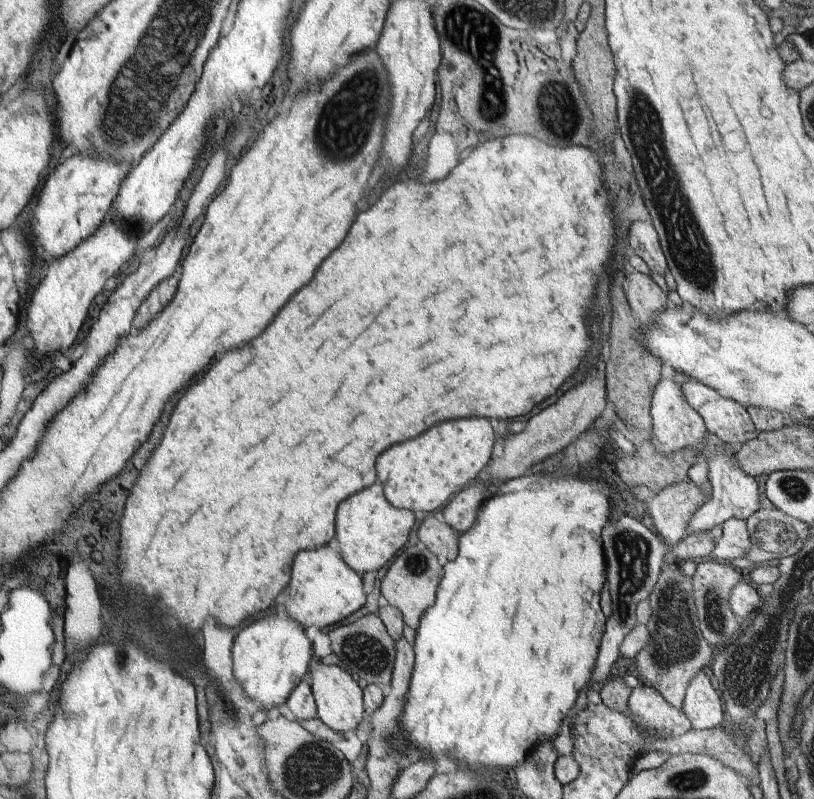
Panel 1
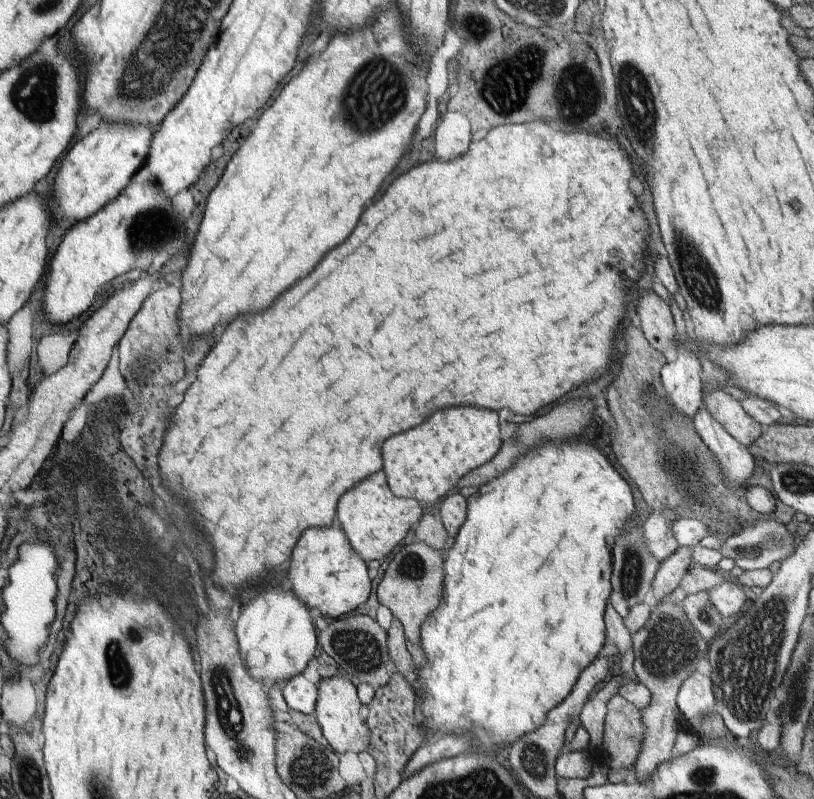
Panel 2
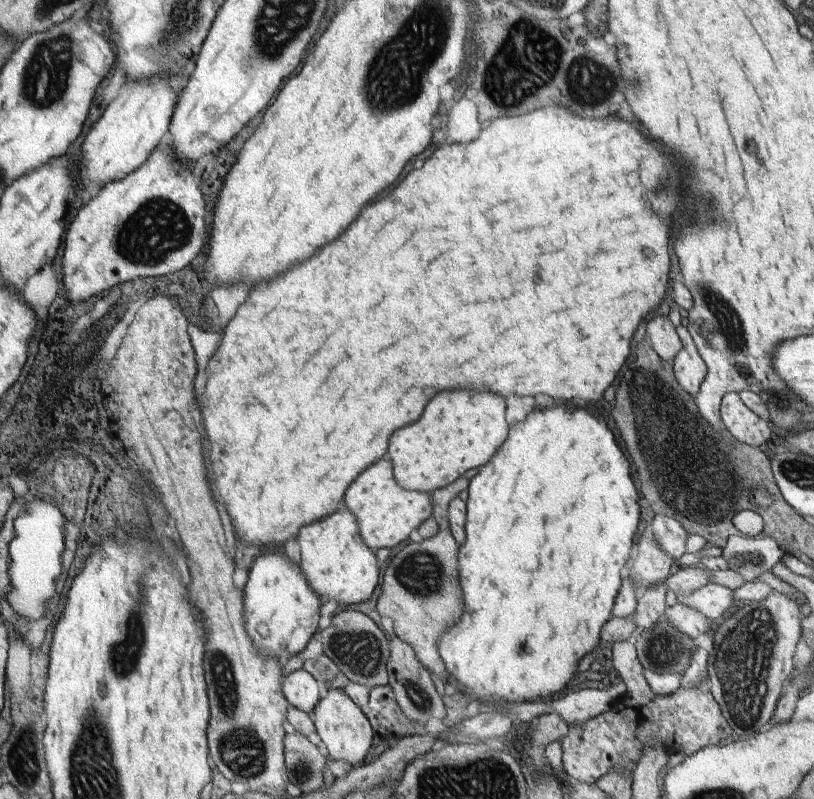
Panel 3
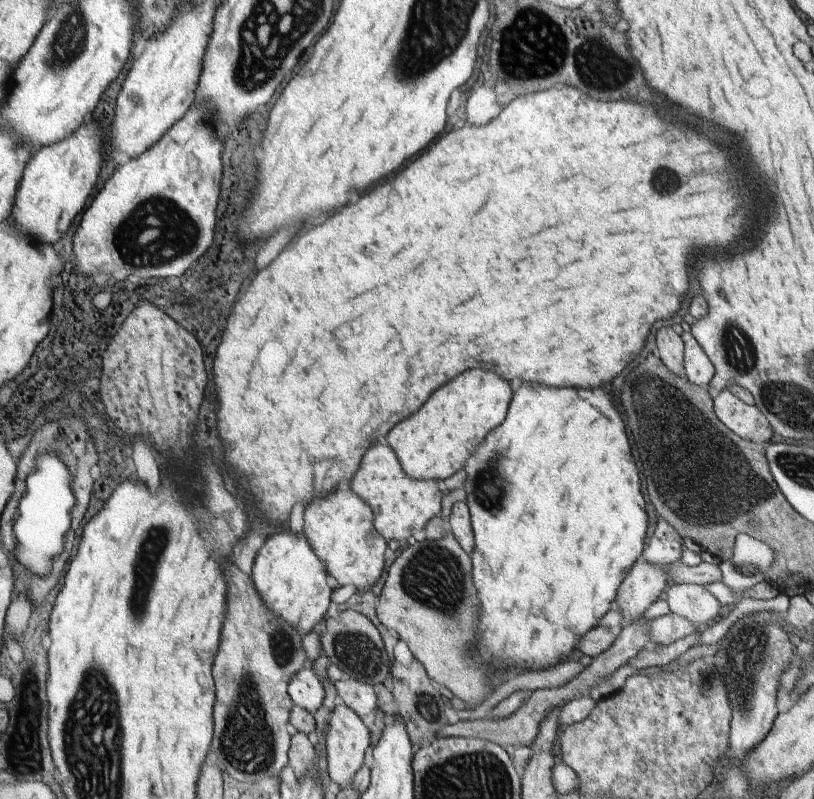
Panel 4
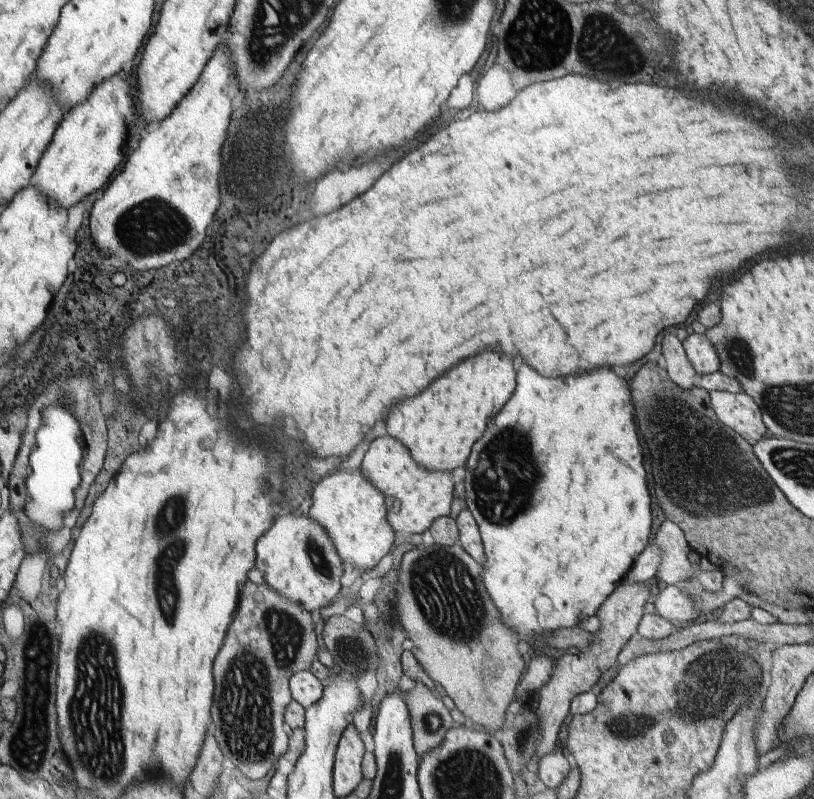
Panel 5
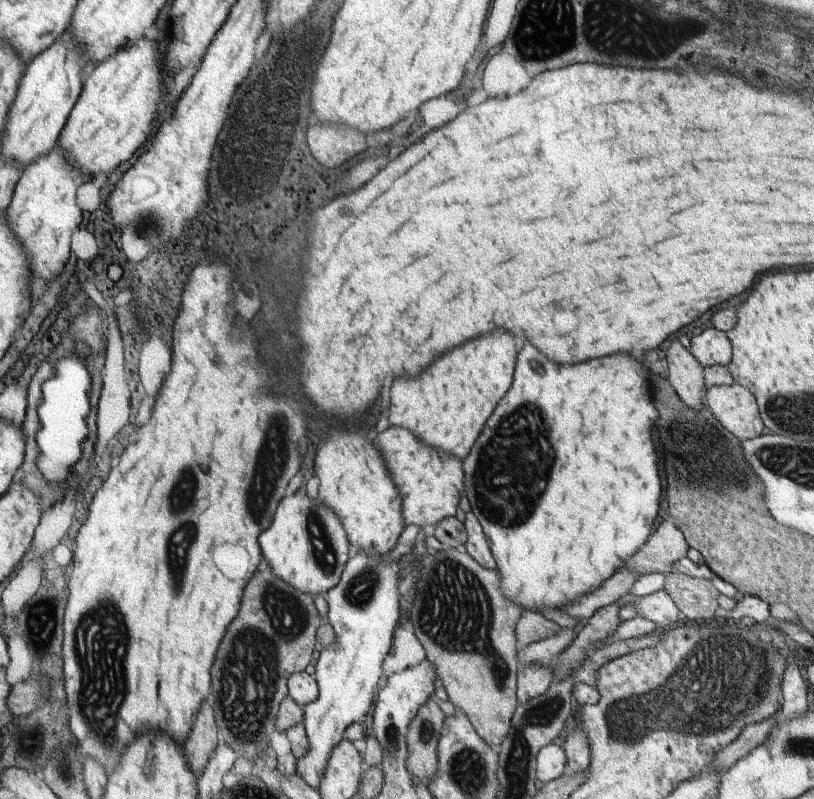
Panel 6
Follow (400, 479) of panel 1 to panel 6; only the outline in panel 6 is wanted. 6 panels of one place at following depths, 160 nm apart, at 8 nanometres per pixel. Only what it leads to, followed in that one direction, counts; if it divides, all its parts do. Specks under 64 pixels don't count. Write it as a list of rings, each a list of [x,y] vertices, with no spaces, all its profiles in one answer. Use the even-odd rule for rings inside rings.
[[[496,330],[494,334],[486,338],[476,338],[444,354],[428,370],[424,370],[416,380],[396,380],[390,391],[390,426],[408,429],[425,445],[464,460],[480,436],[486,421],[512,386],[517,359],[514,344],[514,336]]]

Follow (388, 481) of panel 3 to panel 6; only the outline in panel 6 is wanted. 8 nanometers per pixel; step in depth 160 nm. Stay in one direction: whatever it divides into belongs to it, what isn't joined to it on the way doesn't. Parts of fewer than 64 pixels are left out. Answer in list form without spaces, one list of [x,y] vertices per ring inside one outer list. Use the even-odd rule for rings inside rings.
[[[390,426],[384,432],[373,433],[371,441],[379,449],[392,482],[395,482],[396,488],[400,493],[400,498],[402,499],[401,513],[406,525],[416,525],[420,528],[423,528],[426,524],[432,524],[434,526],[442,519],[455,516],[456,508],[458,508],[458,502],[460,500],[460,492],[465,488],[462,460],[425,445],[411,431],[400,427]]]

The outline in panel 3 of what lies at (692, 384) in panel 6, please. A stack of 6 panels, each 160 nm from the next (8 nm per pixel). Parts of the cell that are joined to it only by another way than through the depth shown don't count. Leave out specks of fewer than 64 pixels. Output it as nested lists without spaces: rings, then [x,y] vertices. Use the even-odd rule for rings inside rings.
[[[656,312],[655,316],[647,322],[647,342],[652,348],[670,363],[683,347],[682,341],[677,333],[677,327],[670,321],[668,316]]]

